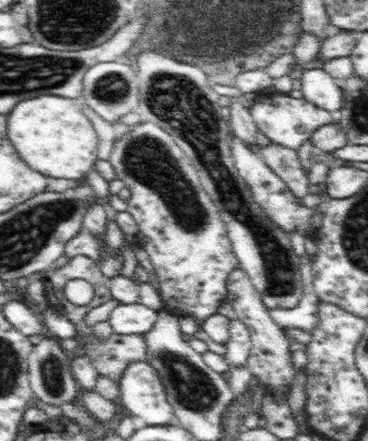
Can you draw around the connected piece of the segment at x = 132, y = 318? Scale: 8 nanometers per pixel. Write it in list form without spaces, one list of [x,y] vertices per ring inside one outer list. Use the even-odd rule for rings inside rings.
[[[120,304],[108,316],[115,334],[147,334],[155,324],[158,311],[141,304]]]

